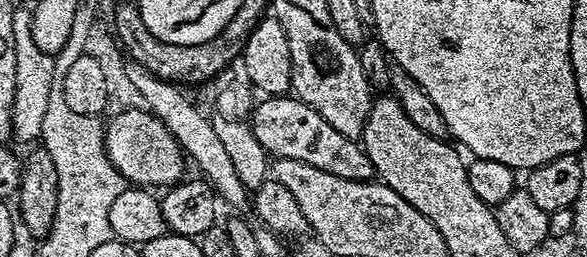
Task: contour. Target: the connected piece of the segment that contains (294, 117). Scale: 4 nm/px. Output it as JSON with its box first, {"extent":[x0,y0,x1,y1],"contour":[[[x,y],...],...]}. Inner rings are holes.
{"extent":[252,95,375,179],"contour":[[[293,95],[266,96],[253,105],[252,112],[254,134],[260,146],[271,157],[306,160],[308,166],[316,166],[316,170],[328,170],[328,174],[336,174],[336,178],[375,179],[372,158],[368,158],[361,143],[328,126],[328,122],[324,122],[324,118],[320,118],[320,114],[312,110],[312,106],[308,106]]]}

